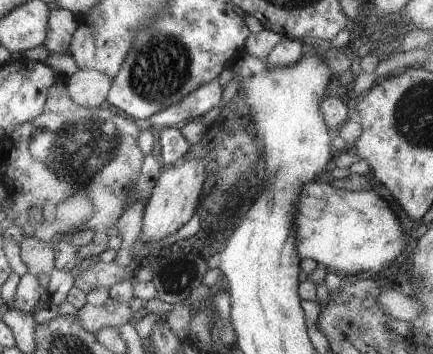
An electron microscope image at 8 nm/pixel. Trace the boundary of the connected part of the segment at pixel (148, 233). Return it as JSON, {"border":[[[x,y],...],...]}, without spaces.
{"border":[[[184,158],[184,163],[179,167],[172,167],[162,172],[159,179],[156,180],[155,188],[148,198],[146,207],[143,209],[138,246],[158,243],[160,239],[166,239],[166,237],[184,227],[192,219],[192,216],[197,213],[202,187],[204,187],[206,178],[205,163],[201,159],[188,160]]]}

